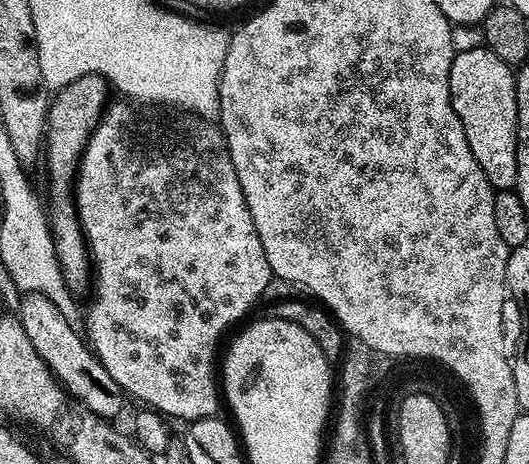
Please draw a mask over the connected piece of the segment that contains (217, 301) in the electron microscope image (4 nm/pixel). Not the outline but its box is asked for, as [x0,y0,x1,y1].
[74,100,273,423]

